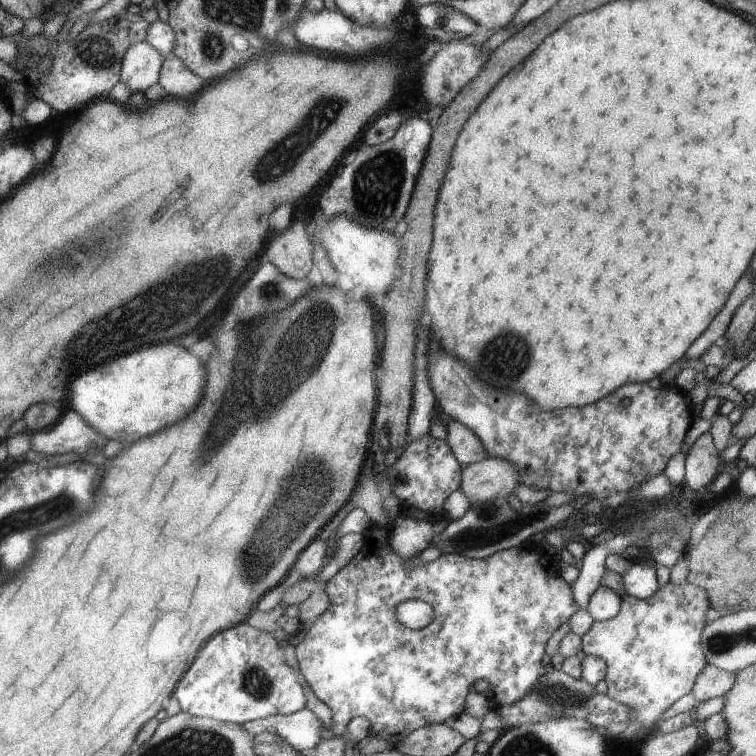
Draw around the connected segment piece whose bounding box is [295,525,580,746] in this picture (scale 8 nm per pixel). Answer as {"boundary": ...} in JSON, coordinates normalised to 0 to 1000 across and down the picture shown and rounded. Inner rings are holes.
{"boundary":[[[495,694],[489,701],[481,704],[484,716],[479,728],[433,770],[429,782],[437,791],[437,800],[429,811],[418,817],[418,821],[413,823],[402,845],[392,856],[390,864],[396,889],[401,892],[402,899],[421,922],[421,926],[426,926],[431,934],[439,938],[440,956],[438,964],[444,972],[452,974],[466,950],[484,947],[491,958],[489,971],[515,981],[519,987],[524,987],[536,974],[556,962],[587,956],[595,947],[608,947],[608,944],[614,943],[619,937],[618,927],[622,907],[635,897],[647,902],[651,910],[649,915],[653,918],[660,934],[688,926],[704,910],[709,899],[722,889],[717,873],[725,844],[731,841],[741,828],[751,823],[753,817],[762,812],[767,803],[758,790],[758,780],[754,780],[754,775],[743,767],[741,758],[738,759],[735,737],[726,731],[714,731],[712,728],[693,721],[655,730],[651,735],[639,739],[623,739],[603,731],[595,731],[585,733],[569,745],[556,743],[554,735],[542,742],[536,742],[516,722],[515,698],[516,696],[503,698],[503,696]],[[545,792],[567,796],[575,807],[574,820],[565,829],[556,833],[541,832],[522,817],[522,802],[536,794]]]}

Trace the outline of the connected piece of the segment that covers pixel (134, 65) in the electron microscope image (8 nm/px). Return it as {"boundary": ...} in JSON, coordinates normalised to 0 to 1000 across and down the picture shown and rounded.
{"boundary":[[[193,54],[176,58],[160,85],[160,108],[172,122],[193,122],[210,110],[210,95],[218,77]]]}

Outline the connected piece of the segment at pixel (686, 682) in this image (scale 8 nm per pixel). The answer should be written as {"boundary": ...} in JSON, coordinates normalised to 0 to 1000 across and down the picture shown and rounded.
{"boundary":[[[884,770],[856,792],[827,788],[821,794],[820,810],[813,816],[787,821],[782,832],[769,841],[774,865],[788,866],[802,874],[803,919],[835,939],[839,947],[836,954],[844,952],[856,963],[872,958],[878,940],[914,915],[923,894],[937,878],[927,856],[929,832],[937,825],[933,820],[937,806],[938,788],[931,779],[918,771],[899,775]]]}

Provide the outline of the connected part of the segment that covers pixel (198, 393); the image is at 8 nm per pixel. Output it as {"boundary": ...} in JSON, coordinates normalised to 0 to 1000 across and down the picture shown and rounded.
{"boundary":[[[228,452],[204,455],[193,463],[180,463],[175,468],[159,471],[159,474],[95,503],[93,526],[83,540],[99,542],[108,549],[108,553],[112,553],[120,565],[143,579],[148,579],[151,574],[159,574],[159,577],[169,574],[169,587],[175,587],[183,579],[193,579],[193,577],[220,566],[222,561],[243,556],[251,545],[257,545],[257,540],[262,537],[262,532],[267,526],[270,508],[272,508],[272,487],[259,471],[254,471],[246,460],[228,455]]]}

